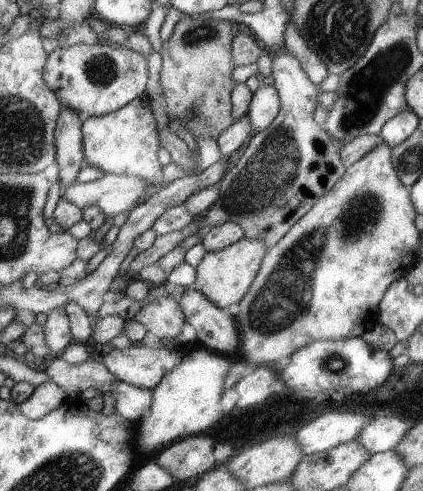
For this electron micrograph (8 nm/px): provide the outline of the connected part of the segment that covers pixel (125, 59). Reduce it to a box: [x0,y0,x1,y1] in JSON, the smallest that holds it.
[46,45,148,117]

